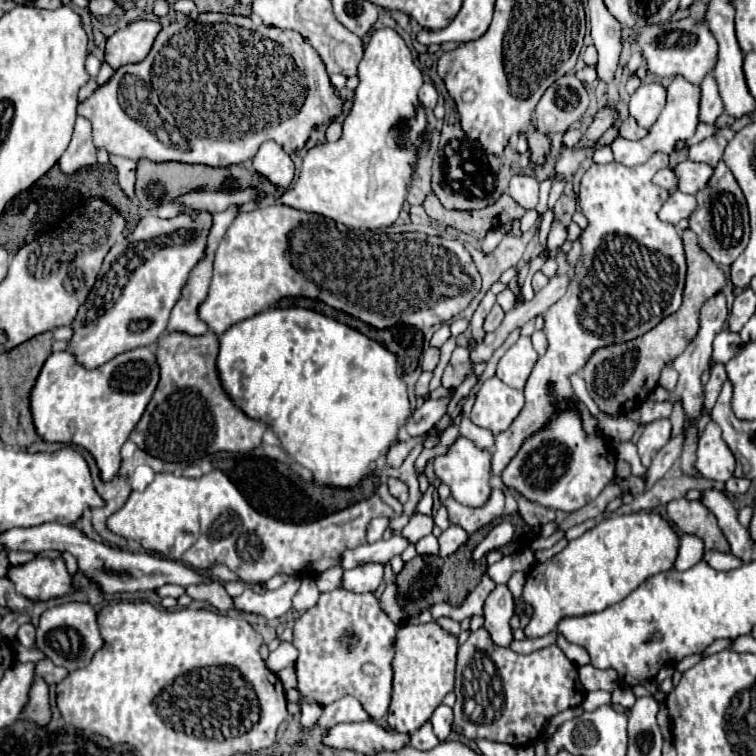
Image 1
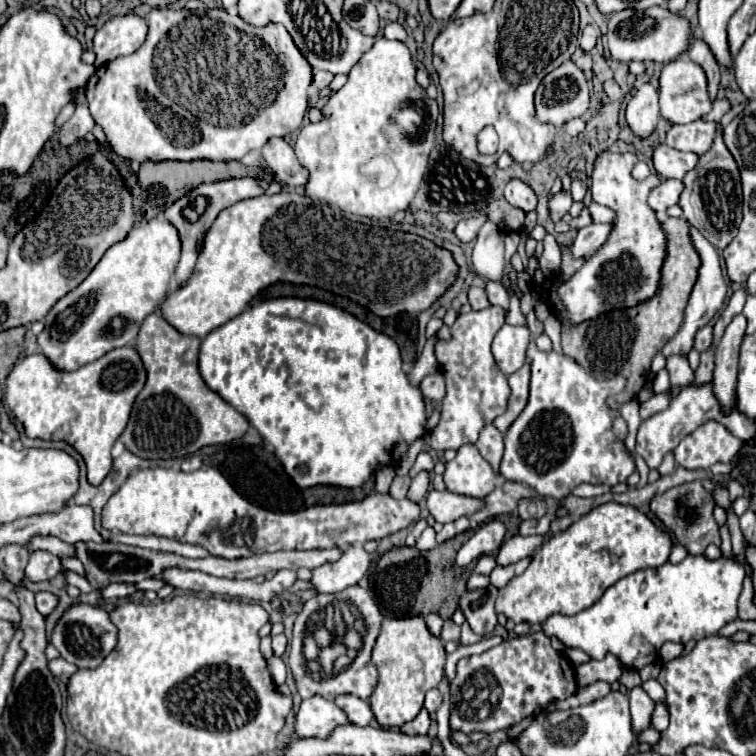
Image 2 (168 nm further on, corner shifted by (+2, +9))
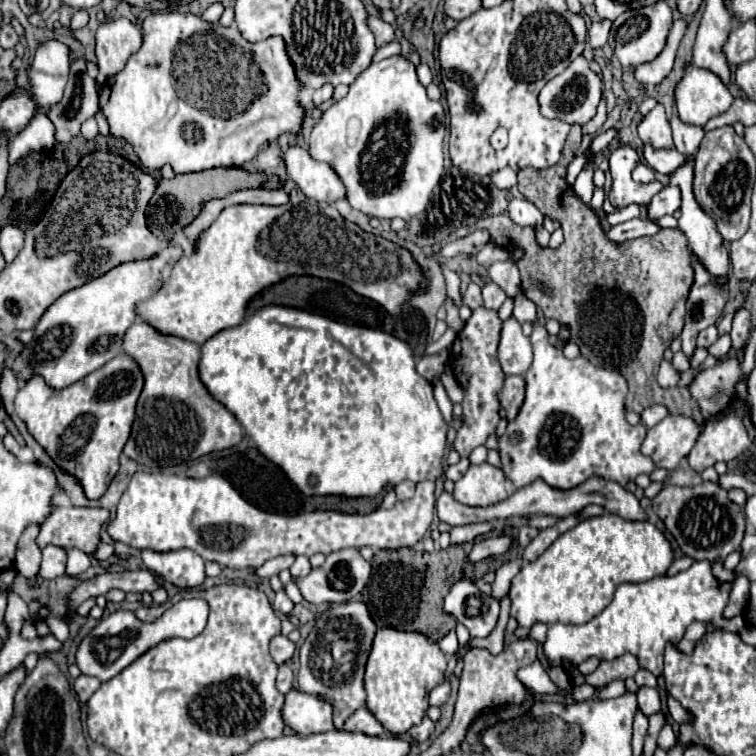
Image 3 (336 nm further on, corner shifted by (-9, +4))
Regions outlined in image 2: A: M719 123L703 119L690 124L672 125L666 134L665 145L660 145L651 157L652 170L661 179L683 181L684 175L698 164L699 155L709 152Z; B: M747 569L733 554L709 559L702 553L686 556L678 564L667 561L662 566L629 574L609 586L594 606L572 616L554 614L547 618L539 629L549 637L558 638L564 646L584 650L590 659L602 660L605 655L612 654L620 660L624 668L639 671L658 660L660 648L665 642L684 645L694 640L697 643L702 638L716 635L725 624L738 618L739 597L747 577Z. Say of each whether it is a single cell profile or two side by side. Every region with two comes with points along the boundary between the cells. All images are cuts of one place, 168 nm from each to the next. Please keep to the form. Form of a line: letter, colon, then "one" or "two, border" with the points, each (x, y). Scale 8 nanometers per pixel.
A: two, border (665, 145), (682, 151), (692, 151), (698, 155)
B: one

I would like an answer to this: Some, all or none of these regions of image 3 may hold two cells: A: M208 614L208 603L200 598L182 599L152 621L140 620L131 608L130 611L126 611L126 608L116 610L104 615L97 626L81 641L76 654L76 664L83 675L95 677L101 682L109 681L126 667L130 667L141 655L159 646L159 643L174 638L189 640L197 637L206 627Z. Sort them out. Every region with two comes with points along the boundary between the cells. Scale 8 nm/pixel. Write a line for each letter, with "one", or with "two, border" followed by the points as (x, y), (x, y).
A: one

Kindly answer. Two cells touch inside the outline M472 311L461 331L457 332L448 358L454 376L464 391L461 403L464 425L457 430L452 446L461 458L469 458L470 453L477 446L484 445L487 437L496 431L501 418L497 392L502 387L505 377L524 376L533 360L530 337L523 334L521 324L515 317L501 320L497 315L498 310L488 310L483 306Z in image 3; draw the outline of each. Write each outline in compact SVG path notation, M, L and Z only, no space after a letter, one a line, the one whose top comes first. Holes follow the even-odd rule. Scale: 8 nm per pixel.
M480 306L472 311L472 315L464 323L461 331L457 332L448 358L454 376L459 380L464 391L464 398L461 403L463 405L464 425L457 430L457 436L452 446L459 452L461 458L469 458L470 453L477 446L484 445L487 437L496 431L501 418L497 392L502 387L506 377L496 357L500 324L502 324L501 318L497 315L498 310L488 310Z
M513 316L500 324L496 357L505 376L524 376L531 366L533 351L530 337L526 337L521 330L521 324Z

